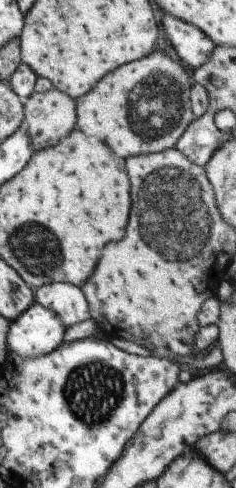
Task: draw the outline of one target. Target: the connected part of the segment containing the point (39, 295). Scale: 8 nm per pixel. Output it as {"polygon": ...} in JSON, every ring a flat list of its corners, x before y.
{"polygon":[[51,282,40,285,33,295,35,304,55,312,66,327,90,318,85,294,78,286]]}

